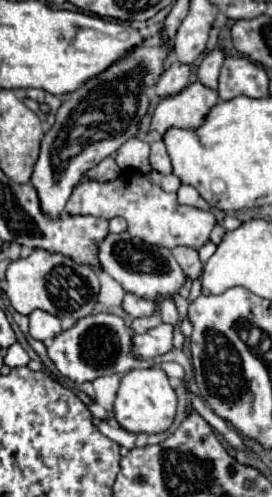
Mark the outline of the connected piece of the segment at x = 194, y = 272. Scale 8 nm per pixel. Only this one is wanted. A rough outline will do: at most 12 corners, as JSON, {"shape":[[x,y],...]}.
{"shape":[[175,247],[173,257],[187,279],[201,277],[203,263],[197,251]]}

